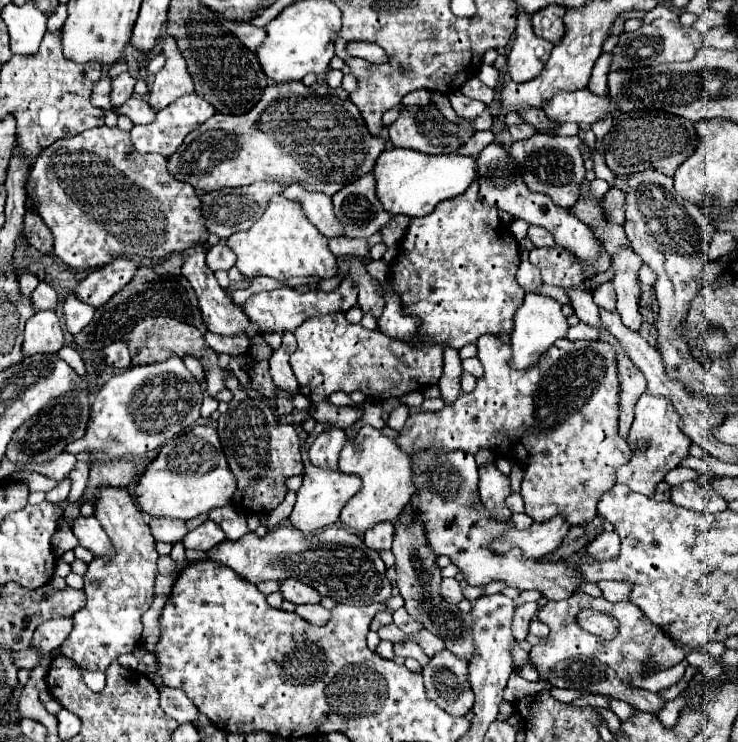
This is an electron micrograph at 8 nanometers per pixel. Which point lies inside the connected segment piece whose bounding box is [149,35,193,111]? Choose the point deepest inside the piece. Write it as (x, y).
(173, 81)

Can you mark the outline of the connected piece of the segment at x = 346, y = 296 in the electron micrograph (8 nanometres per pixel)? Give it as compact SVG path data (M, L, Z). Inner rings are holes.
M351 277L343 279L341 285L331 291L331 293L323 293L323 291L309 291L303 295L297 295L293 289L283 287L283 289L275 289L275 291L263 291L263 293L255 293L245 301L245 313L249 317L249 321L259 323L263 333L283 333L283 331L295 331L303 321L317 317L317 315L327 315L327 313L337 313L337 311L347 311L351 309L351 305L355 305L357 301L357 293L355 293L355 285L351 285Z

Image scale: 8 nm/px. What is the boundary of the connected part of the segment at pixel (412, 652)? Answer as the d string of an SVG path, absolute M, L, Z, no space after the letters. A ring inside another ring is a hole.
M413 641L395 643L395 645L393 645L393 651L395 651L395 655L403 655L403 657L413 657L413 659L417 659L419 665L421 665L421 669L429 663L429 657L427 657L427 655L423 653L423 649L421 649L417 643L413 643Z

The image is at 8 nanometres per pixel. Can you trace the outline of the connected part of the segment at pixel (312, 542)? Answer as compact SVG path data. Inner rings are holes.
M275 527L265 537L247 533L237 541L225 539L207 551L207 559L217 565L233 569L239 577L261 583L261 581L287 581L297 579L311 585L321 597L331 597L335 603L345 605L369 605L381 603L391 597L391 583L385 577L385 563L379 553L367 549L363 539L341 527L327 527L309 537L301 535L293 527Z

